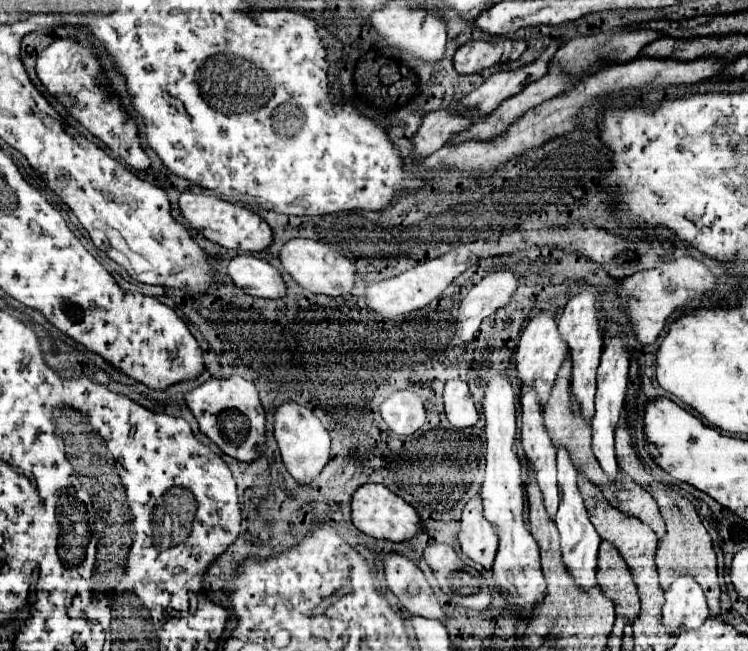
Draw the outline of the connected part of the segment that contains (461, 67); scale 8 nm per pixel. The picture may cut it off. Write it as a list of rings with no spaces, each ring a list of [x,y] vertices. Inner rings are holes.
[[[471,41],[465,43],[463,47],[457,49],[453,61],[455,61],[455,71],[459,75],[473,75],[479,73],[481,69],[515,61],[521,57],[521,53],[527,49],[525,41]]]

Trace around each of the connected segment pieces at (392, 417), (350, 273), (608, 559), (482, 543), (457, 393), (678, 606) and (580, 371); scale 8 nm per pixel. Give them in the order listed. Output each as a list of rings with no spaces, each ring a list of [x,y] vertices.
[[[397,391],[385,399],[379,413],[397,435],[411,435],[425,423],[425,405],[413,391]]]
[[[291,239],[283,245],[279,251],[279,261],[283,269],[307,291],[311,293],[325,293],[331,297],[345,295],[353,287],[353,277],[355,277],[355,265],[341,253],[337,253],[333,247],[327,243],[317,243],[313,239]]]
[[[601,541],[599,547],[597,581],[603,593],[613,599],[617,615],[627,617],[627,621],[637,617],[639,613],[637,587],[633,583],[629,567],[625,565],[625,559],[609,541]]]
[[[479,493],[463,509],[459,541],[461,541],[461,551],[469,559],[487,569],[493,565],[499,537],[495,527],[483,517],[483,505]]]
[[[455,379],[447,381],[443,401],[445,401],[445,415],[453,427],[465,429],[477,423],[479,415],[473,403],[473,395],[465,381],[455,381]]]
[[[679,573],[665,591],[663,623],[667,629],[671,633],[677,633],[681,625],[687,629],[697,629],[703,625],[707,615],[707,599],[701,585],[697,585],[693,575]]]
[[[583,287],[581,293],[569,299],[565,305],[561,319],[559,319],[559,331],[563,341],[569,345],[571,359],[573,359],[573,379],[571,379],[571,389],[577,401],[581,403],[583,415],[591,419],[593,415],[593,395],[595,395],[595,385],[597,385],[597,367],[599,367],[599,357],[603,349],[603,337],[601,337],[601,325],[599,325],[599,307],[597,307],[597,295],[589,289]]]

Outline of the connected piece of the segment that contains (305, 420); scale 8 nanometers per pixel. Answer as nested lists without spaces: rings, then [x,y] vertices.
[[[285,401],[275,409],[275,441],[279,445],[283,463],[287,467],[287,471],[299,481],[299,483],[311,483],[321,469],[327,465],[329,461],[329,447],[331,447],[331,439],[327,429],[321,425],[321,421],[313,415],[311,409],[293,403],[293,401]]]

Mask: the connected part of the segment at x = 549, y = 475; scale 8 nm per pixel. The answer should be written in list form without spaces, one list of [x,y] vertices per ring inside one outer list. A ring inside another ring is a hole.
[[[523,385],[521,387],[521,445],[523,451],[527,455],[527,459],[531,459],[533,469],[537,473],[537,483],[543,491],[543,499],[545,499],[545,507],[549,517],[555,517],[557,513],[557,503],[559,503],[559,493],[557,493],[557,467],[555,467],[555,447],[553,441],[547,433],[547,427],[543,423],[541,417],[541,405],[537,399],[537,391],[531,385]]]

